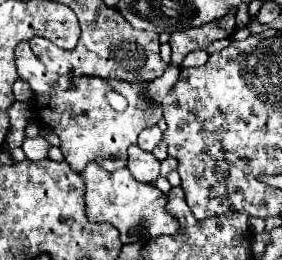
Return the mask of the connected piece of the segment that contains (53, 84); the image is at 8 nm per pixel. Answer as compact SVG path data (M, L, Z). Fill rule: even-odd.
M29 42L17 46L17 72L19 78L27 80L35 92L31 110L41 122L51 126L51 130L61 140L61 152L65 162L81 172L89 162L97 162L101 168L113 172L127 166L127 148L137 142L137 136L147 126L155 126L161 120L161 100L175 86L179 68L169 66L165 74L153 82L135 82L127 84L121 80L103 80L103 78L65 78L45 70L41 60L31 52ZM107 92L119 92L127 98L129 106L125 112L115 112L107 102Z

